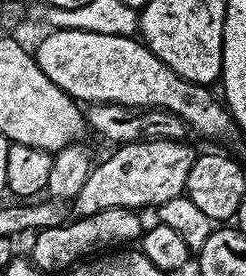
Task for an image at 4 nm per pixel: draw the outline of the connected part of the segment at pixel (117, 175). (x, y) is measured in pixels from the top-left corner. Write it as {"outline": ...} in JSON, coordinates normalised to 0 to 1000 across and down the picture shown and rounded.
{"outline":[[[593,500],[581,511],[472,525],[467,543],[419,591],[374,598],[346,667],[297,721],[305,790],[378,783],[398,761],[508,754],[553,768],[577,746],[663,746],[760,685],[768,609],[785,609],[797,547],[756,529],[756,511],[703,504]]]}

